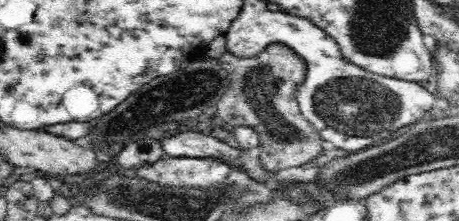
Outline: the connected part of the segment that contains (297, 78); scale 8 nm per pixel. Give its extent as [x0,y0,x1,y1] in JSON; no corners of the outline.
[218,42,323,174]

